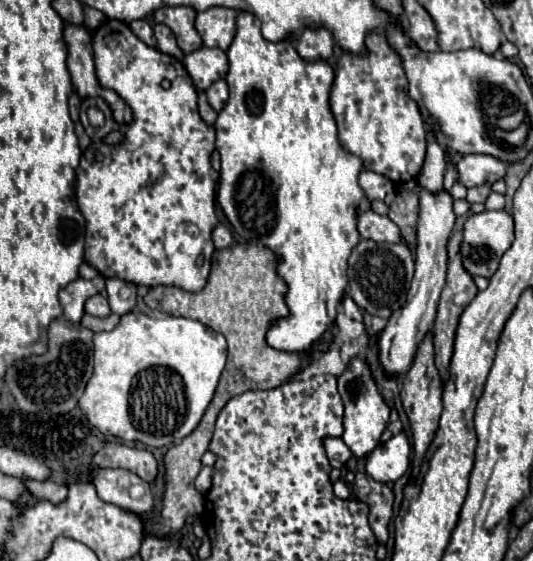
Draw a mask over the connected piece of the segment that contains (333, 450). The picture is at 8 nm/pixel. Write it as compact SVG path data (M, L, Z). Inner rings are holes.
M340 438L324 440L324 448L326 448L326 454L328 454L328 460L330 460L332 468L342 468L352 458L350 448Z

